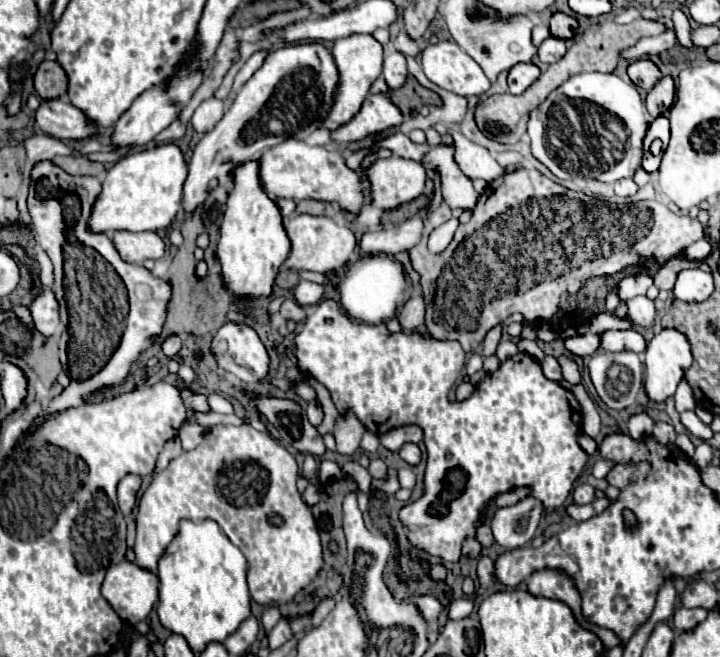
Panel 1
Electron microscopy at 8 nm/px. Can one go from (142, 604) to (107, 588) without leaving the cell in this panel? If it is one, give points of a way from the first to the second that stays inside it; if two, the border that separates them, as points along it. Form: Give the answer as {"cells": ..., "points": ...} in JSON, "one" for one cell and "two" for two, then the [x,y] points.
{"cells":"one","points":[[133,604]]}

